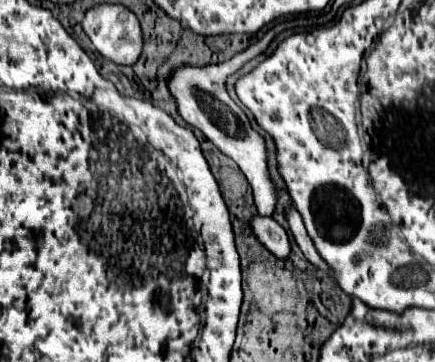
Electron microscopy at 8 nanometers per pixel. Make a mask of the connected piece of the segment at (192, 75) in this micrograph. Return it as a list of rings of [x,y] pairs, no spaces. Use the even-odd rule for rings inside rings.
[[[283,21],[276,24],[257,43],[251,43],[245,51],[237,53],[235,57],[231,57],[225,63],[205,65],[205,67],[185,65],[185,67],[177,67],[167,77],[167,87],[169,87],[169,91],[171,91],[171,95],[177,103],[177,113],[183,117],[183,121],[187,125],[199,129],[221,153],[225,153],[227,157],[231,157],[239,165],[239,169],[245,173],[247,181],[253,187],[253,197],[255,197],[255,205],[257,205],[259,215],[271,215],[273,209],[275,209],[275,191],[273,191],[273,183],[267,175],[267,163],[265,163],[265,141],[251,127],[249,119],[235,105],[235,101],[231,101],[227,89],[225,89],[225,81],[231,73],[241,69],[247,61],[251,61],[253,57],[263,53],[273,37],[292,26],[292,21]]]

